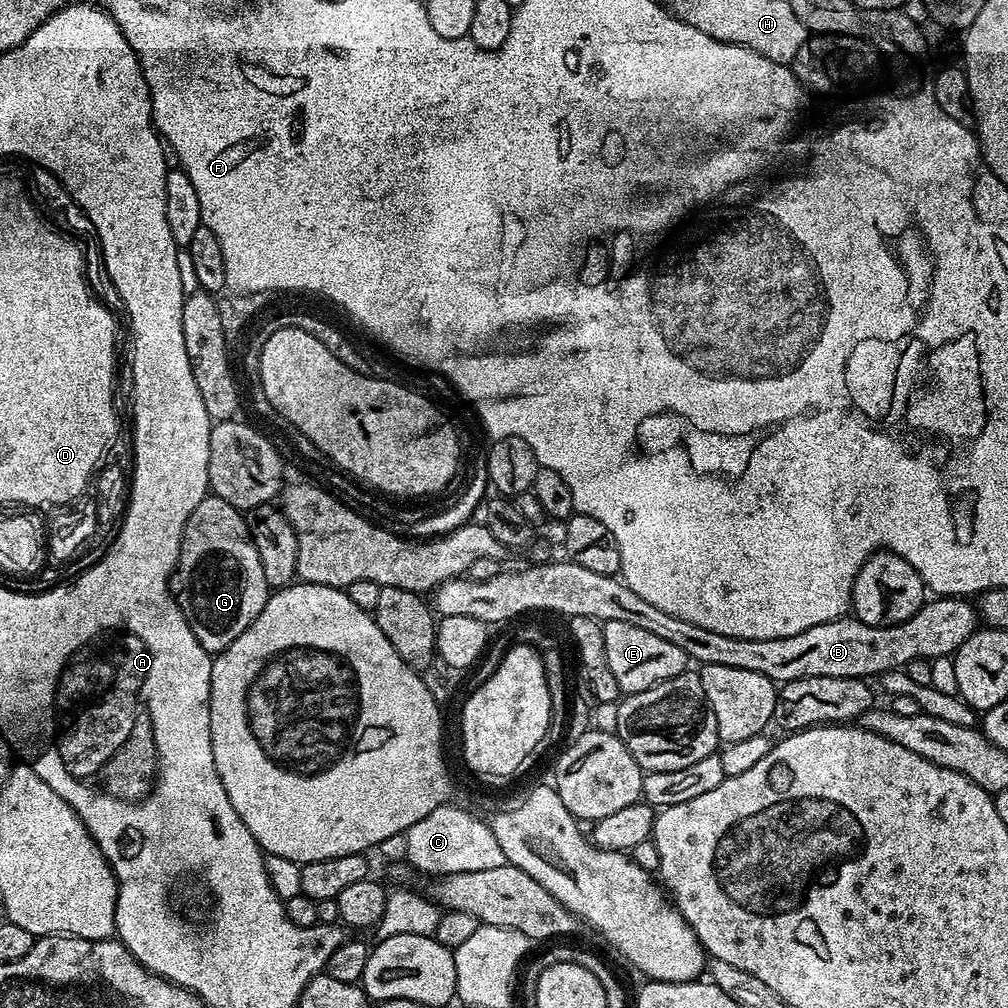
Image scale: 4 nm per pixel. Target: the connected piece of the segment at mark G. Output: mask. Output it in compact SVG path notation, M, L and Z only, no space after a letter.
M211 494L205 496L202 502L198 502L194 514L190 514L190 518L184 527L180 557L176 563L176 571L172 573L170 591L172 595L175 596L176 604L182 610L186 622L190 626L190 630L194 630L198 642L202 642L202 646L209 654L215 654L222 650L226 650L226 646L230 646L230 642L234 642L234 638L238 638L238 634L242 634L242 630L246 630L246 626L250 626L250 622L254 622L254 618L258 618L258 614L262 614L262 606L266 606L266 602L270 595L270 589L266 582L266 574L262 574L262 558L258 556L258 550L250 538L250 534L248 533L248 521L245 513L241 511L241 509L230 506L230 502L226 502L222 498L218 498Z

